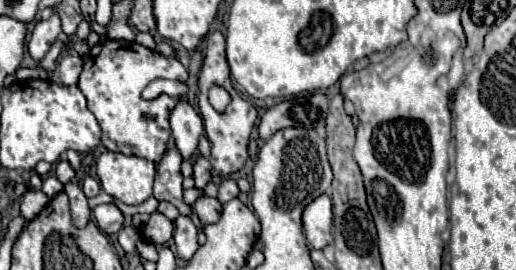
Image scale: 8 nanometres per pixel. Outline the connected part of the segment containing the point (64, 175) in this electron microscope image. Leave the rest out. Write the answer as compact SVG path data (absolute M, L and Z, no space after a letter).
M60 159L60 161L56 163L56 177L58 177L62 183L68 183L68 181L74 179L74 169L72 169L72 165L70 165L66 159Z

